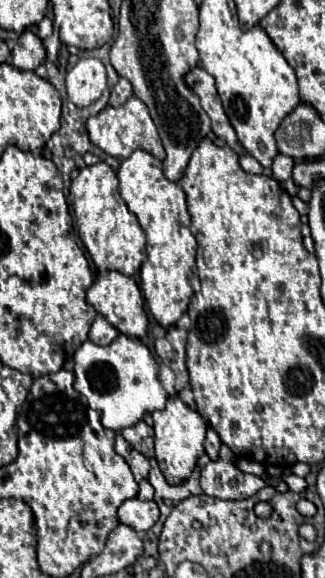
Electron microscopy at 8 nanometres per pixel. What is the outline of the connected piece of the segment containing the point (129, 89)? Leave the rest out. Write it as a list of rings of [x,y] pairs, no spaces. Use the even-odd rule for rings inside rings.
[[[119,78],[117,86],[111,90],[109,104],[111,104],[111,106],[121,106],[121,104],[125,104],[131,96],[133,96],[133,86],[131,86],[131,82],[125,80],[125,78]]]

